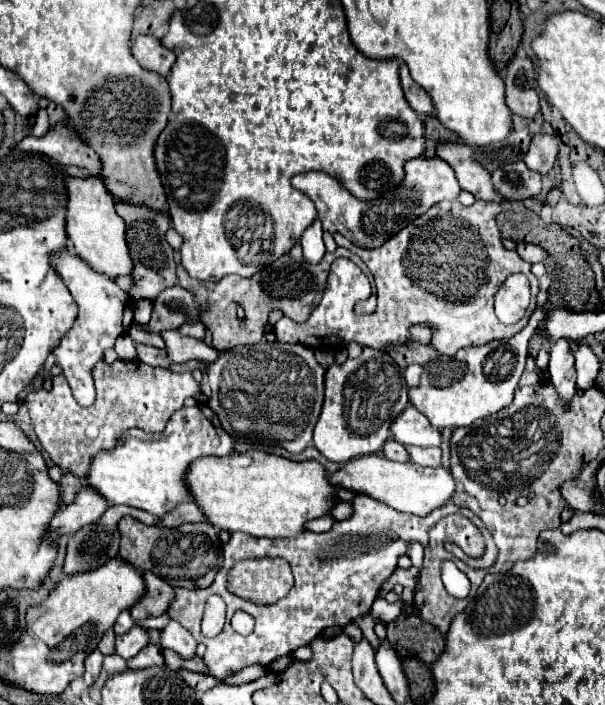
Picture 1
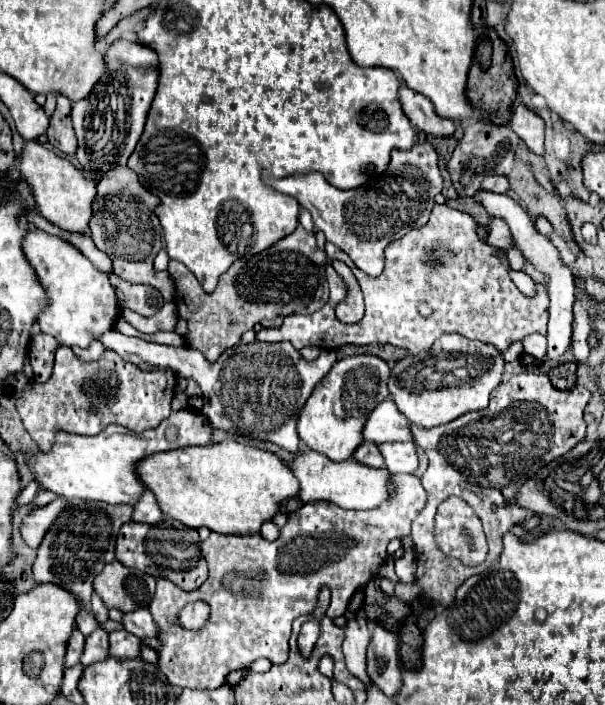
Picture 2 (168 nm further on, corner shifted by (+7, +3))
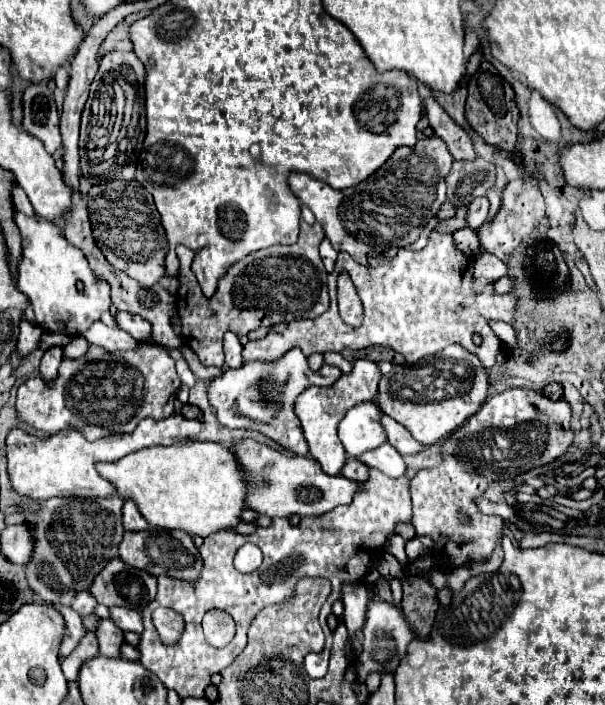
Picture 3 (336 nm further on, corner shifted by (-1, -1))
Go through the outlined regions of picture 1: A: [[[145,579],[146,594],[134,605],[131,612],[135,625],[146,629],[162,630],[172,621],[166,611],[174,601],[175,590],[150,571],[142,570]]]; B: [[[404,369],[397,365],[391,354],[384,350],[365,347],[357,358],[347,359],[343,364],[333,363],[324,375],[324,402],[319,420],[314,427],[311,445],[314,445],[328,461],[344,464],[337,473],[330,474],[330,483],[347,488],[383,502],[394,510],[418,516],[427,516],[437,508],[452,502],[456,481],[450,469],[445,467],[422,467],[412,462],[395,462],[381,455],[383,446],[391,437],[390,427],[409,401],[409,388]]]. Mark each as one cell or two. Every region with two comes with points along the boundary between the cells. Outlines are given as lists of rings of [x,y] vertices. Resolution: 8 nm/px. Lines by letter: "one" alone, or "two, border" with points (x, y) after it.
A: two, border (165, 612), (150, 617), (136, 622)
B: two, border (380, 454), (363, 455), (350, 459), (344, 464)

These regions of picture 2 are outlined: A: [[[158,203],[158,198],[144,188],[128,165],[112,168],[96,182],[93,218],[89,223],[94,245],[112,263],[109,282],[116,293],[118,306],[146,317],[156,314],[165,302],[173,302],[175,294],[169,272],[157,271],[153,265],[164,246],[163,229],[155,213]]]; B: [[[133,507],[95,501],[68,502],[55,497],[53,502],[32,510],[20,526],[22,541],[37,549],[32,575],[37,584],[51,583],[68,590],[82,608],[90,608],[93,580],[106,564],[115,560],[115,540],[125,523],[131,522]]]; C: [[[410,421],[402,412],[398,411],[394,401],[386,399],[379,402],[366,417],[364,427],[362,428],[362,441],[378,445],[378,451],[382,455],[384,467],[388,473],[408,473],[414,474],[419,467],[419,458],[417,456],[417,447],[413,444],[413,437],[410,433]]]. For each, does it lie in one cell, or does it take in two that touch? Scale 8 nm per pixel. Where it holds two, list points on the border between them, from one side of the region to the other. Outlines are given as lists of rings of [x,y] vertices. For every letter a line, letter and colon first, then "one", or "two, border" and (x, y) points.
A: two, border (112, 271), (132, 283), (152, 285), (165, 301)
B: two, border (68, 502), (49, 526), (37, 548)
C: two, border (412, 441), (390, 441), (378, 445)

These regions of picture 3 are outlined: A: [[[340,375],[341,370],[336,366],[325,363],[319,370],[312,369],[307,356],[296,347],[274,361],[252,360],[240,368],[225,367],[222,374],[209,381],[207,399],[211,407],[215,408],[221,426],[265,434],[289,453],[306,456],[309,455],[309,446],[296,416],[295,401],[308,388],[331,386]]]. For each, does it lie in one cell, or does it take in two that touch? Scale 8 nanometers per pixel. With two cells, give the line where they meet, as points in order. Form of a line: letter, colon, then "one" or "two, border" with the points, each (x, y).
A: one

